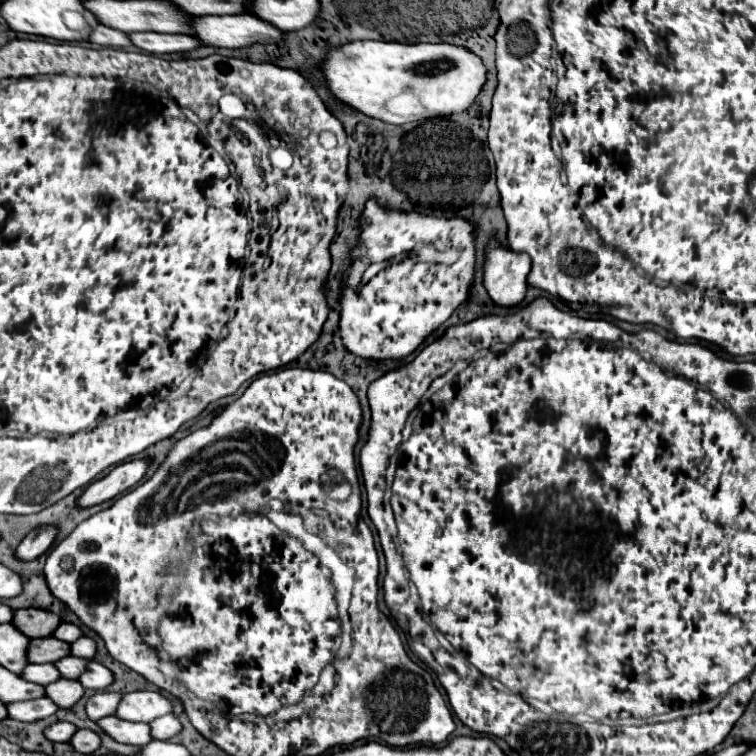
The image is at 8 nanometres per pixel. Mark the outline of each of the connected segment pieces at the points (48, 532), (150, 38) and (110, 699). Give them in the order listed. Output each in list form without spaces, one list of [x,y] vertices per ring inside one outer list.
[[[56,528],[32,530],[32,532],[18,544],[18,550],[14,552],[14,556],[16,556],[20,562],[36,560],[38,556],[42,556],[42,554],[50,548],[54,536],[56,536]]]
[[[132,32],[130,42],[150,54],[168,54],[168,52],[186,52],[200,48],[202,44],[186,34],[158,34],[158,32]]]
[[[96,692],[88,702],[86,702],[86,714],[90,720],[100,720],[108,714],[114,714],[120,702],[120,694],[116,692]]]

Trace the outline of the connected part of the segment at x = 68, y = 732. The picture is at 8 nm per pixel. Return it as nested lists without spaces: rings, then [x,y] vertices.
[[[54,722],[44,730],[46,738],[50,738],[52,742],[68,742],[74,732],[76,732],[76,726],[70,722]]]

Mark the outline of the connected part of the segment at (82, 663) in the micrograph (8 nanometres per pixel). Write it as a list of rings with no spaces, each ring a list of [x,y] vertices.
[[[66,656],[62,660],[58,660],[54,666],[58,666],[58,672],[62,674],[62,678],[78,678],[82,674],[82,670],[86,670],[88,660],[84,658],[74,658],[74,656]]]

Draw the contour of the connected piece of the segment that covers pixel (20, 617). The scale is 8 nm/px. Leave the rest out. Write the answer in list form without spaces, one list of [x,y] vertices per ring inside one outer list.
[[[40,608],[14,610],[14,626],[18,626],[18,630],[22,630],[22,634],[26,634],[28,638],[52,636],[58,624],[60,624],[60,616]]]

